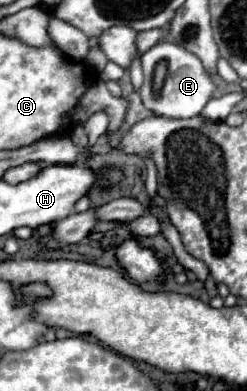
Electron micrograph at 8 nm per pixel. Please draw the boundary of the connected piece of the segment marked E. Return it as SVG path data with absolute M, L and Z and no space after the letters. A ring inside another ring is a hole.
M159 42L155 44L151 50L147 50L141 56L141 64L143 64L143 86L139 88L143 106L147 110L151 110L155 116L165 116L165 118L191 118L201 114L201 110L205 108L205 104L211 100L211 94L215 90L213 78L203 70L199 58L195 58L195 54L191 54L189 50L183 50L183 46L175 44L175 42ZM163 62L167 68L167 76L163 80L163 88L159 94L153 92L153 72L155 66Z

